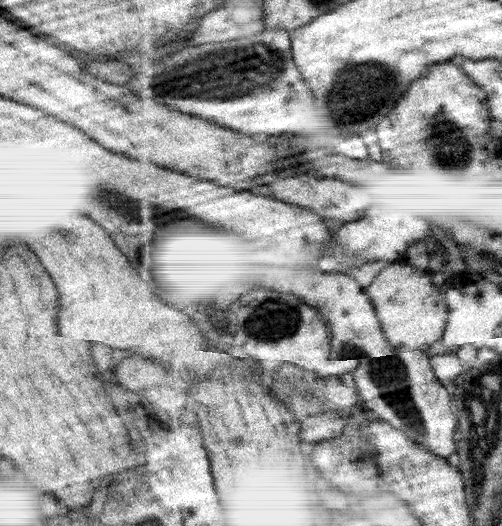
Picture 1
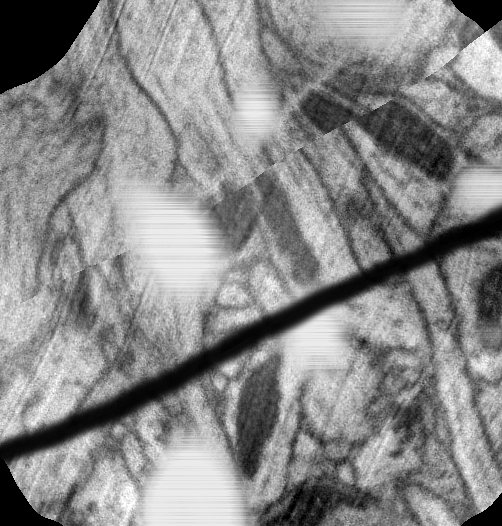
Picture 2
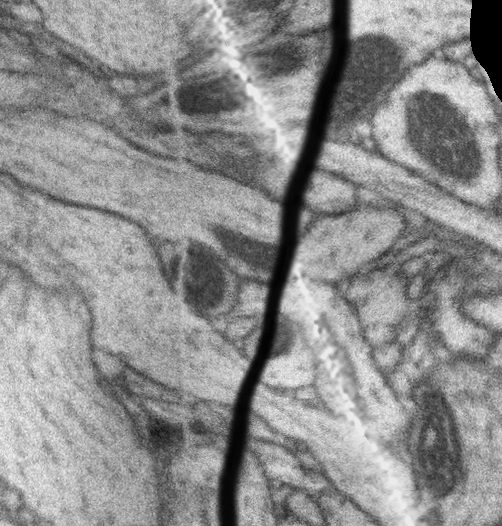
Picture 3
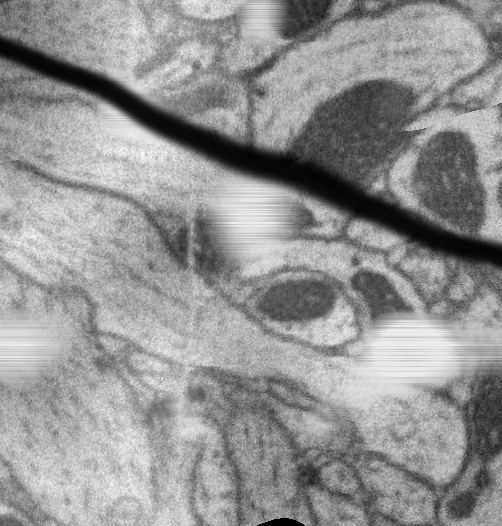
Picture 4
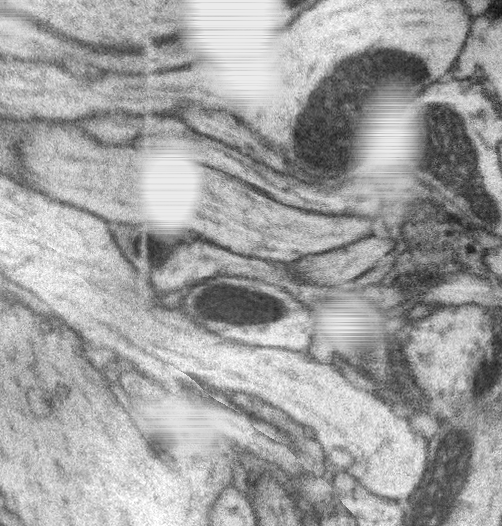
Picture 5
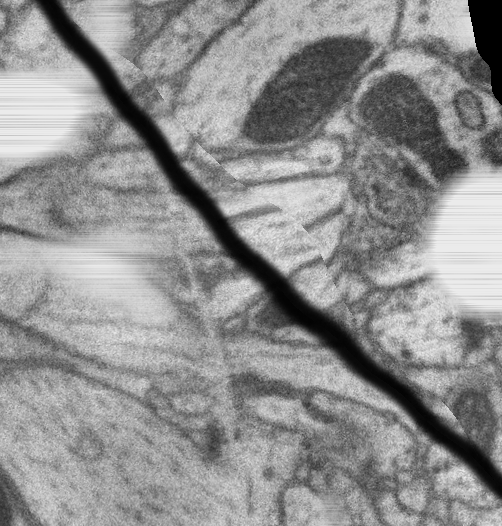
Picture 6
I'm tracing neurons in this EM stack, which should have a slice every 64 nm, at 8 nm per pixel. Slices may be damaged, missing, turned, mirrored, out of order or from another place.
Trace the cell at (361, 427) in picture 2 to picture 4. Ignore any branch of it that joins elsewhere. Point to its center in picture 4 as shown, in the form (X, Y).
(431, 273)

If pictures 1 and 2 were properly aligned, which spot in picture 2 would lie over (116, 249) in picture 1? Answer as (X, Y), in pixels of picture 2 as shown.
(170, 174)

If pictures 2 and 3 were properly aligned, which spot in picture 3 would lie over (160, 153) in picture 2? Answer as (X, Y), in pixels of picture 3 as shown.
(131, 242)

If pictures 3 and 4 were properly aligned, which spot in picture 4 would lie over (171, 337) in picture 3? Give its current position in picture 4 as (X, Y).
(181, 312)

